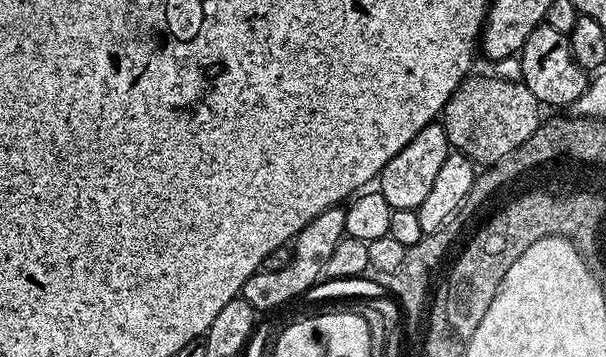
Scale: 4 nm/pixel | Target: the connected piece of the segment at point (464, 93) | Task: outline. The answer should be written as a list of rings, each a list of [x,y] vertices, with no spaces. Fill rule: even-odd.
[[[476,75],[465,76],[458,90],[454,90],[444,107],[442,123],[448,143],[455,151],[469,156],[477,166],[487,166],[502,162],[502,158],[518,150],[518,146],[538,130],[542,123],[542,105],[519,79]]]

